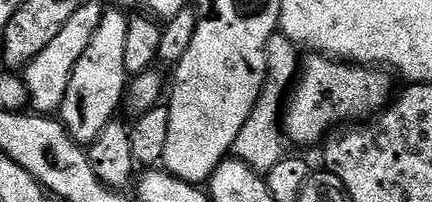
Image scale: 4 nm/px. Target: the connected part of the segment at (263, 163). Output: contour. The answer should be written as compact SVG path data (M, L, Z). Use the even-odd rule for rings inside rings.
M279 32L272 34L266 44L266 56L268 57L268 79L264 81L262 92L258 96L258 104L250 112L250 120L242 124L242 132L238 132L238 140L234 140L232 154L235 161L245 162L251 170L264 176L278 160L285 157L285 139L282 137L282 107L286 102L286 95L293 85L301 65L302 56L298 48L285 34Z

